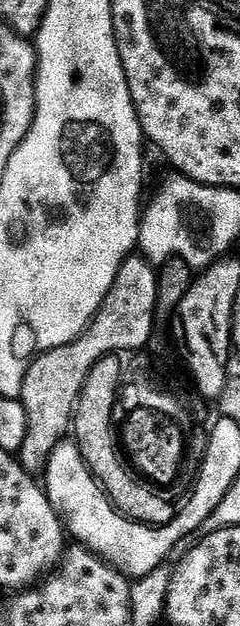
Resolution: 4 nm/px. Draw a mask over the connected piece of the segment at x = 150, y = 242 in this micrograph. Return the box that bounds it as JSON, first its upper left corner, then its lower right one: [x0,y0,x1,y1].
[139,175,219,271]

